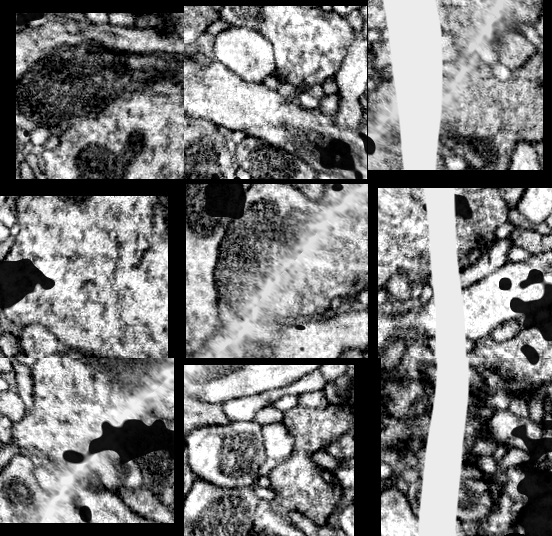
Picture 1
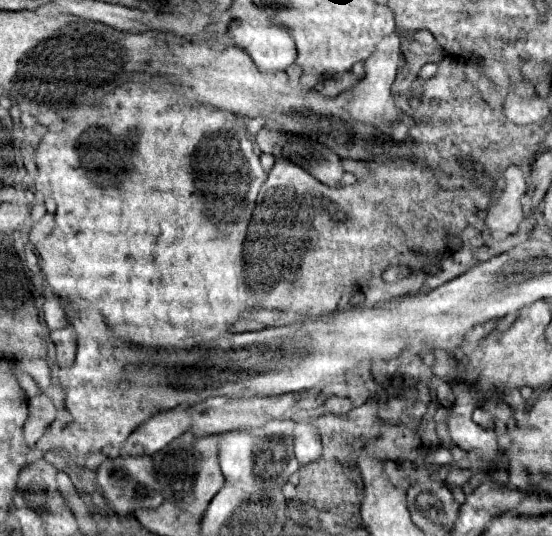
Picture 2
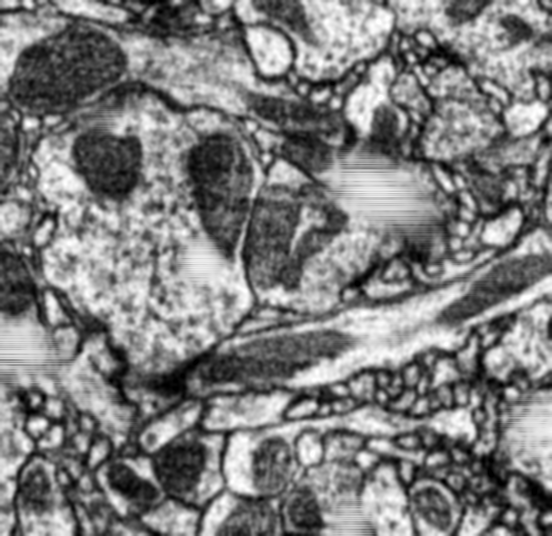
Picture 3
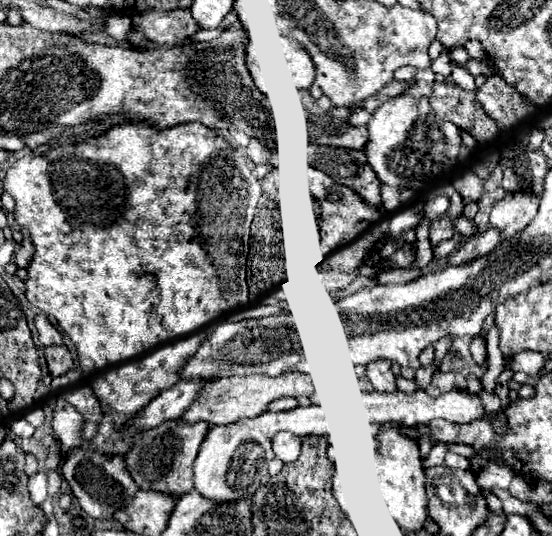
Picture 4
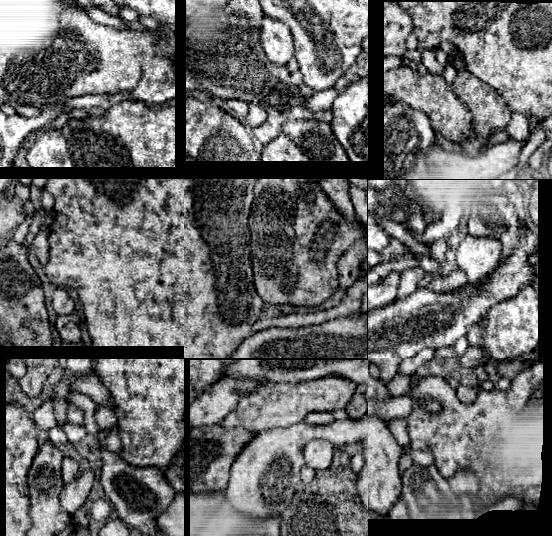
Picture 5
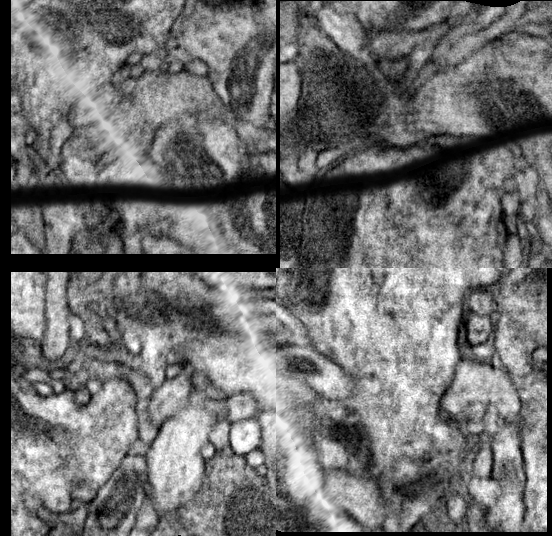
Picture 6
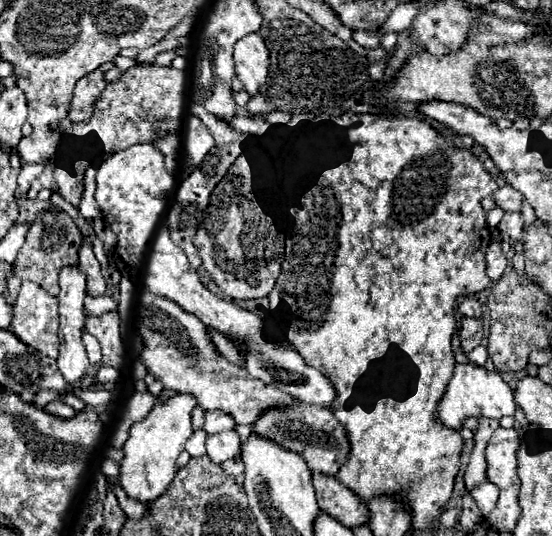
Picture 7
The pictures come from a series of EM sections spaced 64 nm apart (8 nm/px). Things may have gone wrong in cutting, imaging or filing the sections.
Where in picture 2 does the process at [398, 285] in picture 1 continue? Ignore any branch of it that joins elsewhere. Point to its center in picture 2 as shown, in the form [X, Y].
[397, 272]

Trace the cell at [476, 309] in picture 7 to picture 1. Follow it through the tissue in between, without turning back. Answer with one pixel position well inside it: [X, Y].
[11, 346]

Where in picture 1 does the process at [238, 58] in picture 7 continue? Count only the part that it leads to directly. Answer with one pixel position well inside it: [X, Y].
[248, 54]

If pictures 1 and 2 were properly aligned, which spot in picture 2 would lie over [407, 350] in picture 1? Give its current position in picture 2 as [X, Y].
[406, 348]

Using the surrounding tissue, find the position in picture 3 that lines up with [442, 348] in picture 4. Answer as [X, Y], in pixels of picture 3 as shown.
[430, 364]

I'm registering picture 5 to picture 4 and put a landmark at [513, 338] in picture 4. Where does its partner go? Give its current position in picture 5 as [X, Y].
[489, 353]

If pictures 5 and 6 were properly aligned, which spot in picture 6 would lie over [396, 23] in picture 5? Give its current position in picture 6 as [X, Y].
[186, 27]

